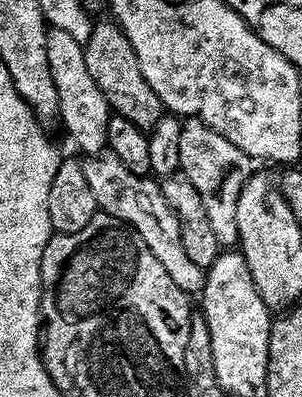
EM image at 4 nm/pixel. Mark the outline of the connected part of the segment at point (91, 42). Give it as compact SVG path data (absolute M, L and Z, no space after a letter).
M111 19L96 20L91 26L89 39L84 44L83 54L89 67L89 75L97 79L97 87L101 87L112 114L129 119L129 123L133 123L138 129L144 131L154 129L155 124L165 115L164 98L160 97L157 91L153 91L153 87L149 87L141 71L137 51L133 51L133 43L129 43L129 39L118 24Z

